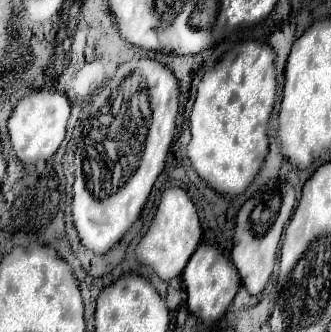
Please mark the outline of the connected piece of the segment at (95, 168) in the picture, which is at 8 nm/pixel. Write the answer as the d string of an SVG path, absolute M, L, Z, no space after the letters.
M138 59L120 65L114 79L94 97L88 115L90 129L86 129L76 147L76 181L72 199L74 227L86 249L108 253L138 219L158 175L164 169L166 155L176 133L178 95L178 81L168 67L152 59Z

